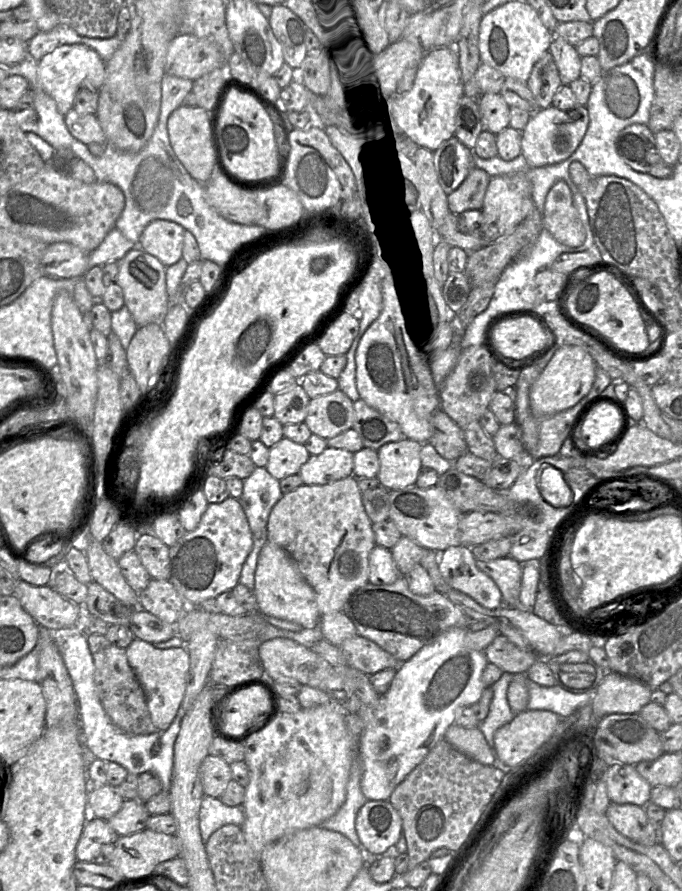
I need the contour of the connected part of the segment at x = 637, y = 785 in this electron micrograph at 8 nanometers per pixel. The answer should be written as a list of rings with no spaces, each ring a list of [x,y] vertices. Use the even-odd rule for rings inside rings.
[[[610,765],[606,783],[611,803],[645,807],[650,802],[652,786],[638,773],[635,765]]]

